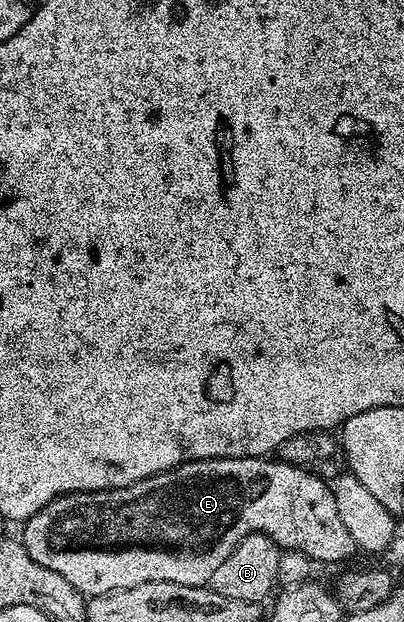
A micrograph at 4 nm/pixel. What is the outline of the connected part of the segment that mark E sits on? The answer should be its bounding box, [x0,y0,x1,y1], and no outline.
[20,457,356,597]

